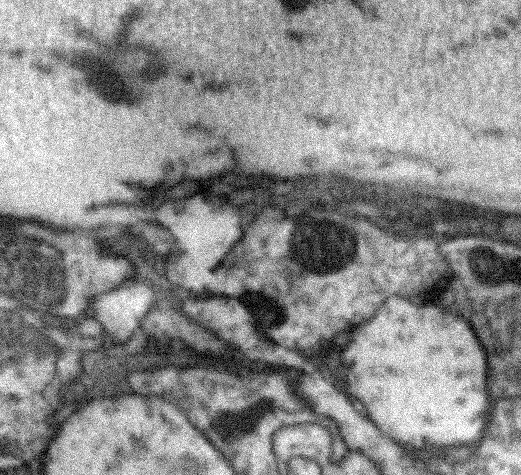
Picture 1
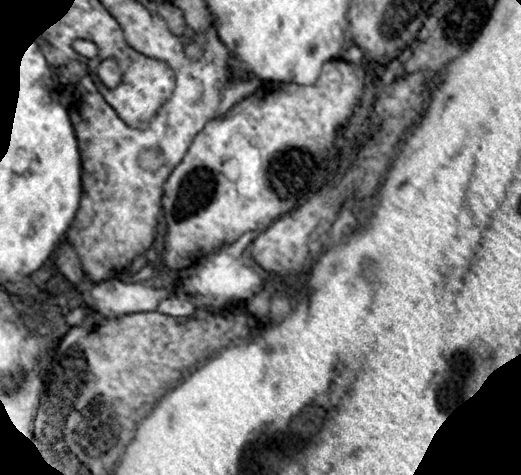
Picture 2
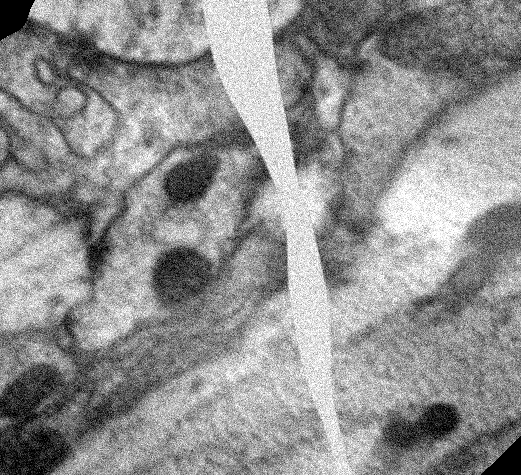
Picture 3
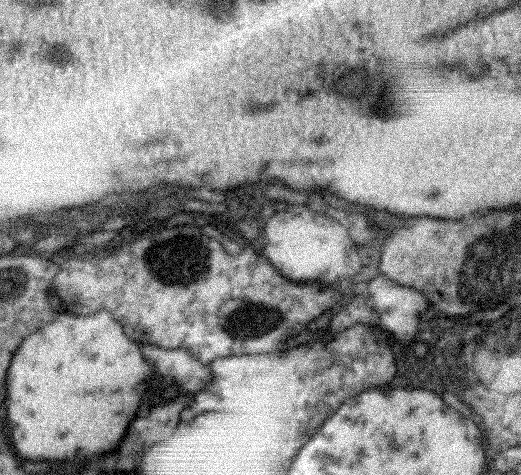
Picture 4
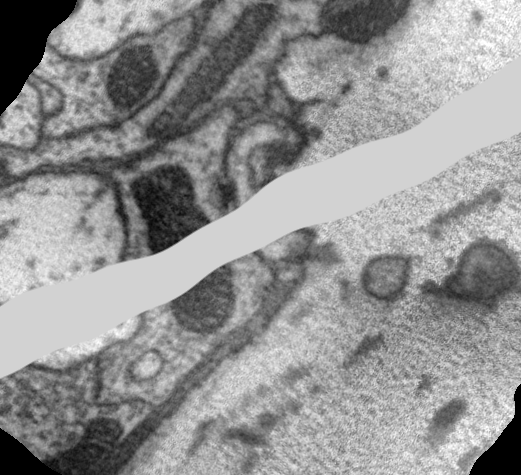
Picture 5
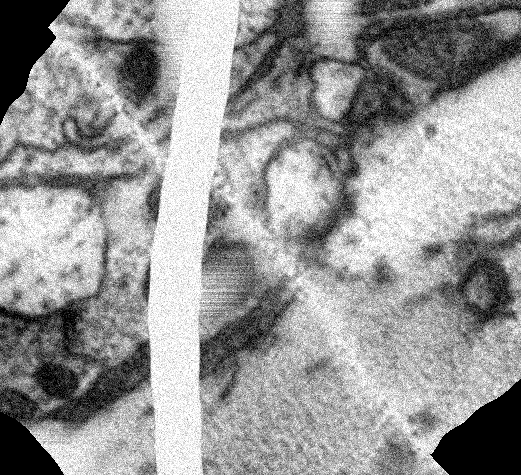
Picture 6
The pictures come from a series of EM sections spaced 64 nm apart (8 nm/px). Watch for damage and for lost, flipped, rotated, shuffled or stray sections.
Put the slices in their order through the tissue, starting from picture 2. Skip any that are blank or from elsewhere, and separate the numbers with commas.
2, 3, 4, 1, 6, 5

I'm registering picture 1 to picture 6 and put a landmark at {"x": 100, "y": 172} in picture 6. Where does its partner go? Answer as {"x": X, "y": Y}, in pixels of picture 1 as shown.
{"x": 336, "y": 404}

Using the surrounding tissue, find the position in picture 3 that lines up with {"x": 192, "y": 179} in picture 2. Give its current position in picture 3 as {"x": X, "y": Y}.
{"x": 176, "y": 175}

